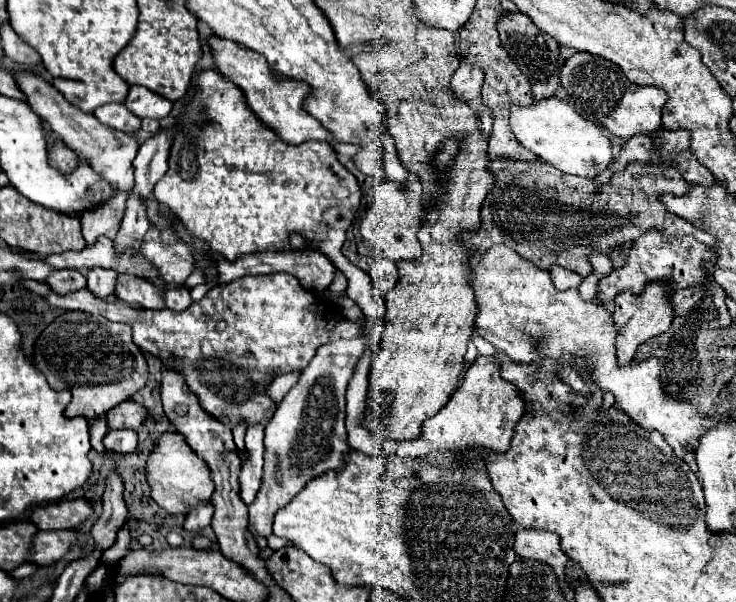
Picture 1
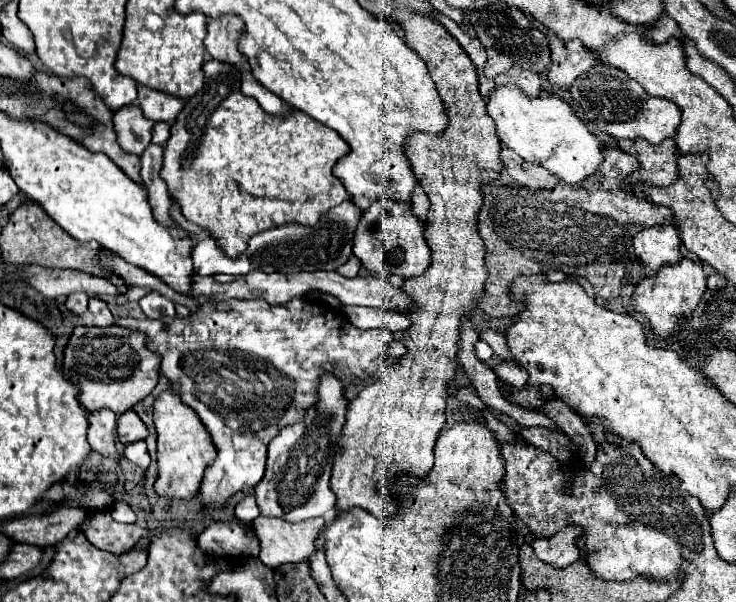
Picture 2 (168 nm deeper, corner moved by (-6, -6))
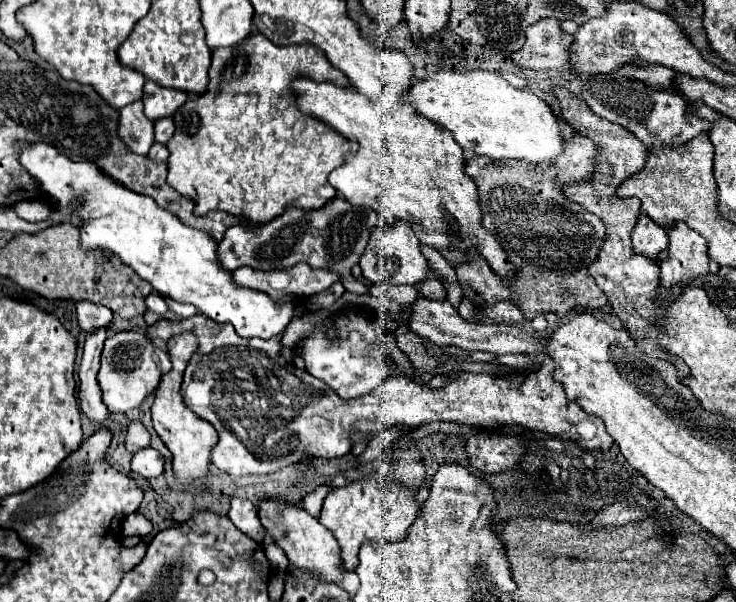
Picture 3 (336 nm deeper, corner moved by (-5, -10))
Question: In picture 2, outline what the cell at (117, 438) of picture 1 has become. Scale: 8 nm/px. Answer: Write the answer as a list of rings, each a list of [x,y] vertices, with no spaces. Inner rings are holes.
[[[144,441],[124,445],[124,457],[130,459],[134,465],[144,467],[144,469],[150,465],[150,455],[148,455],[148,449],[146,449]]]

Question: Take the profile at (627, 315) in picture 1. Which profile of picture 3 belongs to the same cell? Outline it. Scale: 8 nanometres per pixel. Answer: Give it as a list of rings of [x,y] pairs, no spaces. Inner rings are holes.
[[[675,223],[669,231],[669,257],[659,263],[661,285],[665,289],[675,289],[691,277],[709,275],[709,255],[707,241],[685,223]]]

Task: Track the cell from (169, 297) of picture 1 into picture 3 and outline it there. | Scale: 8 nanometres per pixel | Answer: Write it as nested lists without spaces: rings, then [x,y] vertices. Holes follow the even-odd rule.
[[[153,291],[153,293],[145,299],[145,303],[147,303],[147,309],[149,309],[149,311],[155,311],[155,313],[165,313],[165,311],[167,311],[167,303],[165,303],[165,299],[163,299],[157,291]]]

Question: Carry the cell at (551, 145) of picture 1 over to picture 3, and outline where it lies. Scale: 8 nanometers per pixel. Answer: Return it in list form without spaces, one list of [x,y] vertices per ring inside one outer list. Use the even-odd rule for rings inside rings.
[[[477,69],[471,73],[457,73],[457,71],[431,73],[425,79],[415,81],[403,93],[403,103],[411,103],[417,115],[449,131],[455,137],[455,141],[461,145],[461,149],[467,153],[487,155],[491,159],[521,159],[529,163],[539,163],[539,161],[553,159],[555,155],[559,155],[559,151],[563,151],[563,137],[553,109],[537,95],[515,89],[503,77],[483,69]]]

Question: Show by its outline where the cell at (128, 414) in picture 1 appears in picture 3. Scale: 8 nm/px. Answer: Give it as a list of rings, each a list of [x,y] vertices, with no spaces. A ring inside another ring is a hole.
[[[131,421],[127,427],[127,435],[125,435],[125,447],[129,453],[137,453],[139,449],[149,447],[149,431],[143,427],[141,421]]]

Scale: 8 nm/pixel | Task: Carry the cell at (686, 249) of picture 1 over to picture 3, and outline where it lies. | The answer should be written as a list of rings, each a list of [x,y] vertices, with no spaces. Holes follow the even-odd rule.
[[[641,213],[637,225],[635,225],[633,233],[631,233],[631,241],[633,241],[635,253],[657,259],[657,253],[667,249],[669,237],[667,237],[667,231],[661,225],[653,223],[651,217]]]

